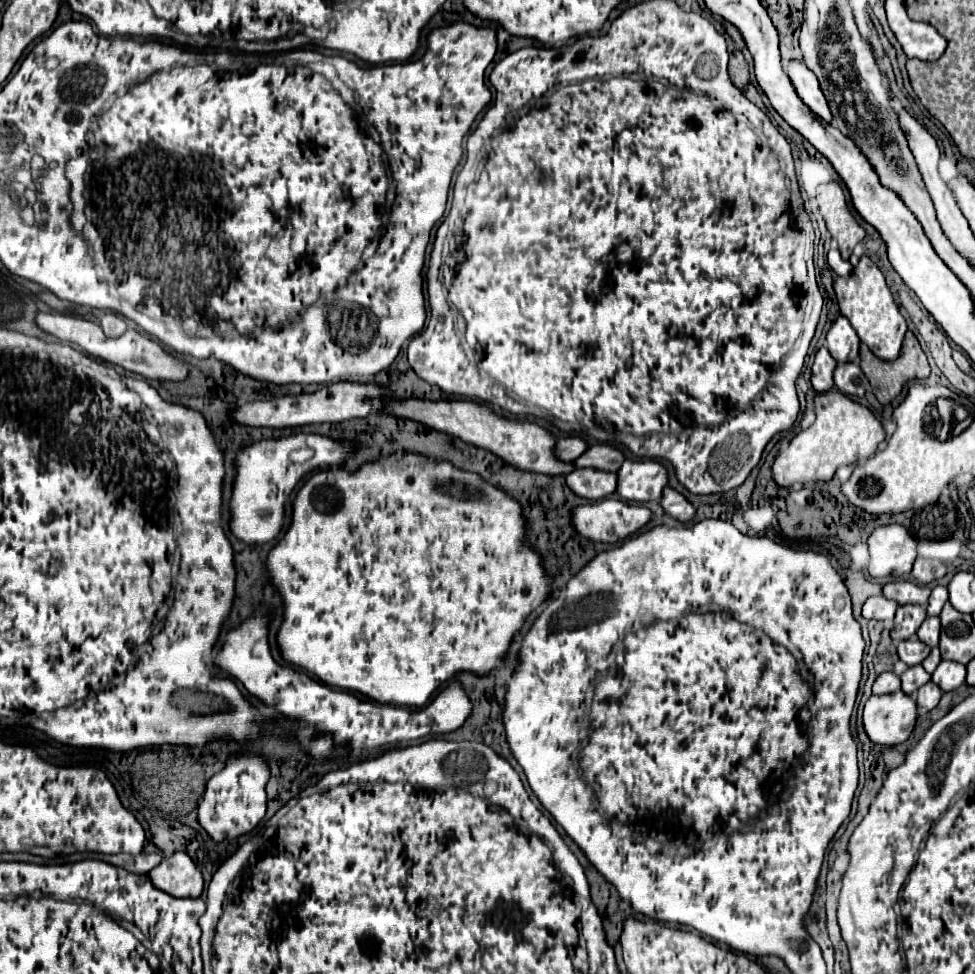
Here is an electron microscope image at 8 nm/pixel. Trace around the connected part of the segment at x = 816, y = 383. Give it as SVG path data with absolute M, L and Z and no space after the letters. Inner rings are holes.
M819 348L815 362L813 362L813 372L811 372L811 384L815 392L829 392L833 390L833 370L835 370L835 360L829 354L827 348Z

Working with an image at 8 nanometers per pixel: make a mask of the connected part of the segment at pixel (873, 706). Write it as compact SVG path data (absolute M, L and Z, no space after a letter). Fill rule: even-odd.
M903 690L887 696L871 696L863 710L865 732L871 742L893 746L909 738L917 720L917 704Z

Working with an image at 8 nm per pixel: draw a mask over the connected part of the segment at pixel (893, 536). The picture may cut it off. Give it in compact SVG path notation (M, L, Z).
M901 524L879 526L867 538L869 544L869 574L873 578L903 576L911 572L911 564L917 556L917 542Z

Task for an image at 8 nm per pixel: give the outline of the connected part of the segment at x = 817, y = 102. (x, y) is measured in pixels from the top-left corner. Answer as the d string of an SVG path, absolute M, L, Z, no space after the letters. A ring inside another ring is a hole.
M791 60L791 64L787 64L787 76L789 76L797 96L801 98L801 102L825 124L831 124L831 110L819 88L817 76L803 62L793 62L793 60Z

